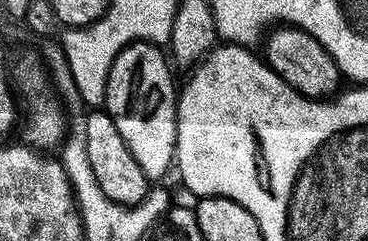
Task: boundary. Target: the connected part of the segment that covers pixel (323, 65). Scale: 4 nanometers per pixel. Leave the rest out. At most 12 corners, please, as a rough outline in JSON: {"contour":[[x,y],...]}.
{"contour":[[273,26],[268,67],[307,99],[341,90],[334,57],[301,27]]}

